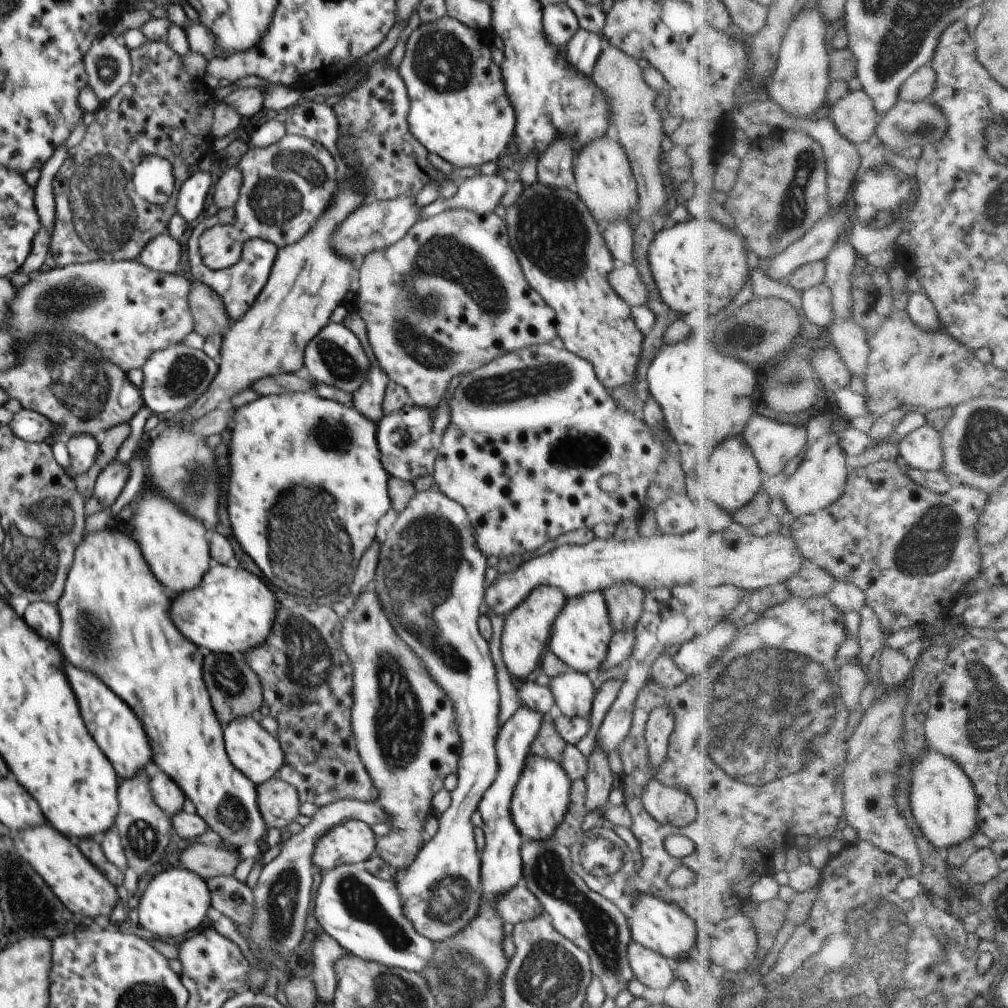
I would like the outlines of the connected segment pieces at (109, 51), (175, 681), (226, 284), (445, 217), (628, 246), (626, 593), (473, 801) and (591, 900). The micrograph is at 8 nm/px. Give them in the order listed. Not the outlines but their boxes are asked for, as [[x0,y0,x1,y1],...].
[[86,31,133,104],[54,525,265,846],[186,207,277,322],[354,209,557,409],[601,219,634,265],[603,582,646,632],[372,489,499,946],[521,838,635,1000]]

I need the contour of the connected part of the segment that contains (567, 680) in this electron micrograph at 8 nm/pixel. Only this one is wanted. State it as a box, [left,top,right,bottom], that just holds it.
[550,666,596,718]

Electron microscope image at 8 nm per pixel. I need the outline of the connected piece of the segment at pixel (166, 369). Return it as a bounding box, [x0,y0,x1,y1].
[141,343,218,414]

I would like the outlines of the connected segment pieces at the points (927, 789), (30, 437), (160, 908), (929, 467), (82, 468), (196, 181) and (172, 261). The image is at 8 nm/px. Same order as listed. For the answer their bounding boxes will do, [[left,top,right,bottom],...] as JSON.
[[912,750,981,853],[9,408,59,443],[138,865,211,938],[901,424,945,471],[65,433,101,479],[177,167,212,223],[137,232,182,273]]

